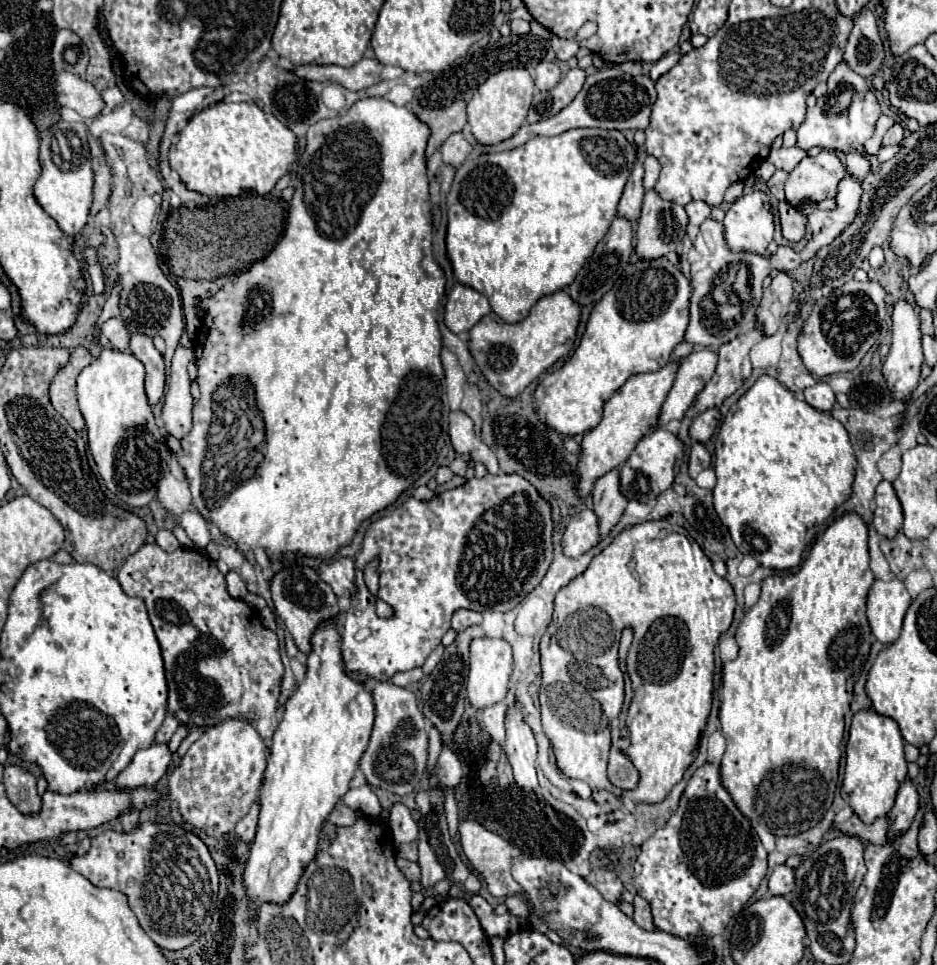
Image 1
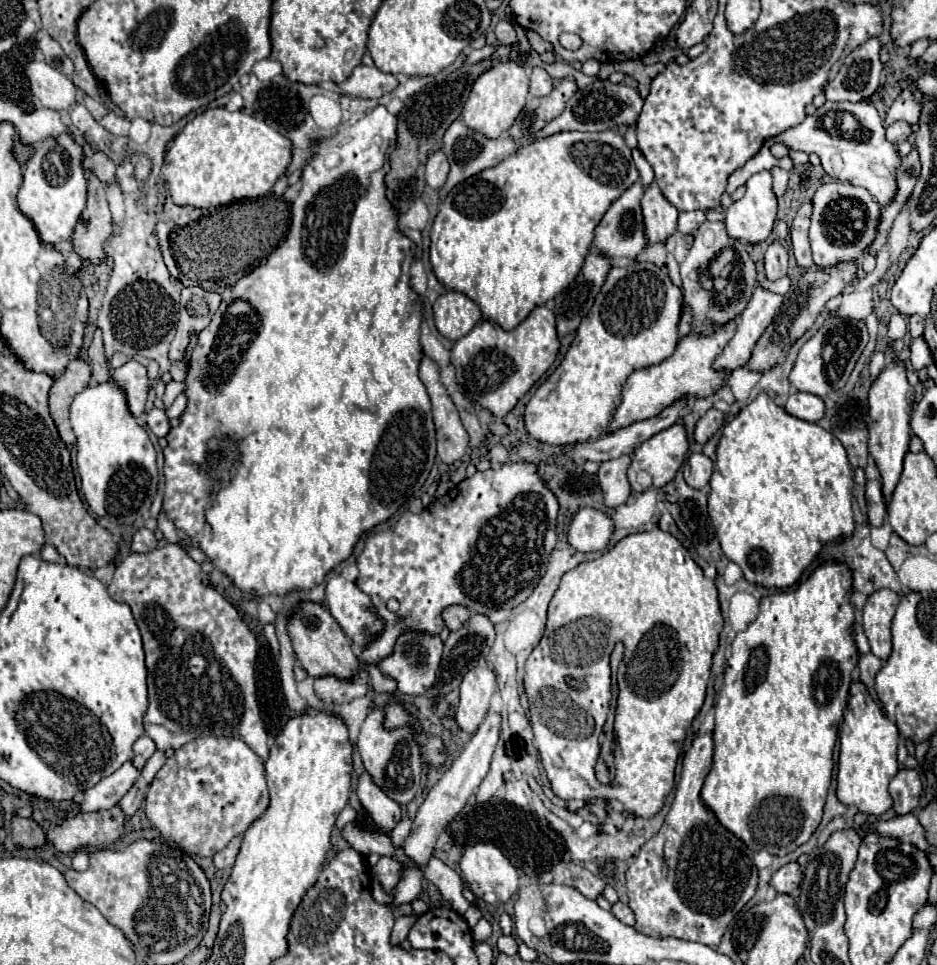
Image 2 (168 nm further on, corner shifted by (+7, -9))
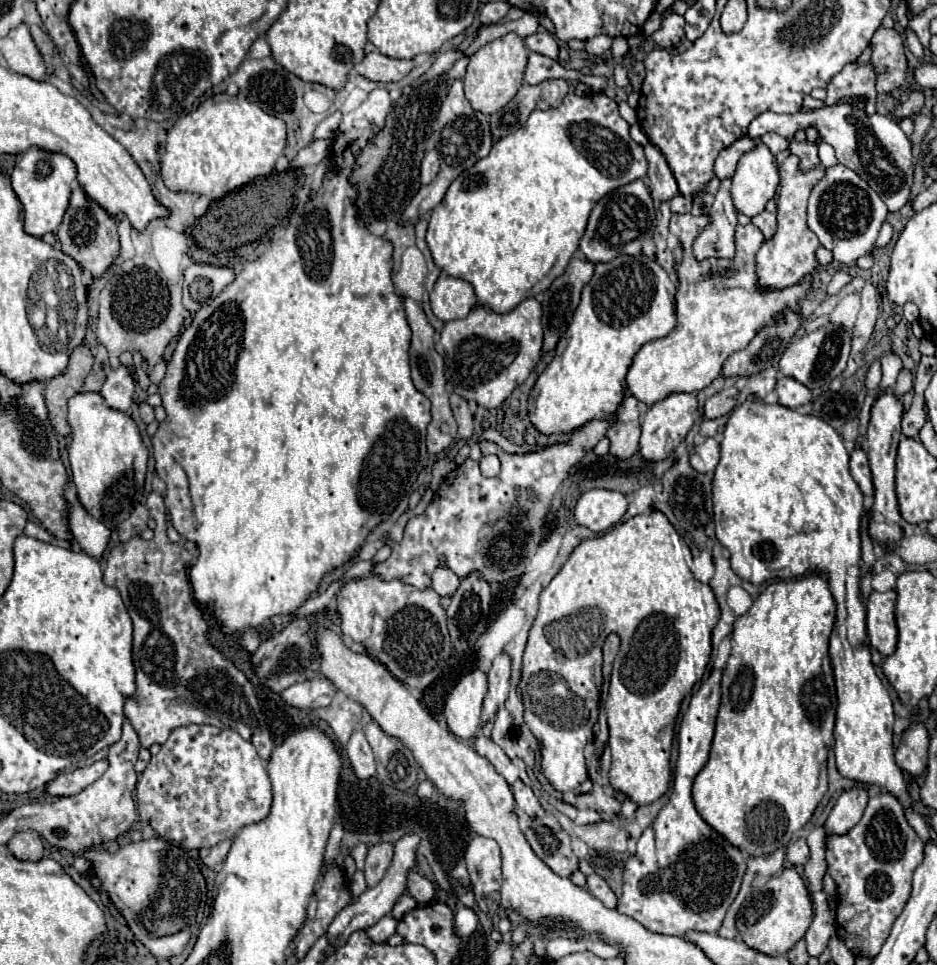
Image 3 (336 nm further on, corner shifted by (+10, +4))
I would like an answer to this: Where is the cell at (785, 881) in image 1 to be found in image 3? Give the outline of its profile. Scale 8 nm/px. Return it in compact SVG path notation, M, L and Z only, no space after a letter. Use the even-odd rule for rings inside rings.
M799 838L799 840L791 842L791 844L787 846L785 858L787 858L787 862L789 862L791 866L803 866L803 864L807 862L807 858L809 858L809 848L807 848L807 844L805 844L805 838Z

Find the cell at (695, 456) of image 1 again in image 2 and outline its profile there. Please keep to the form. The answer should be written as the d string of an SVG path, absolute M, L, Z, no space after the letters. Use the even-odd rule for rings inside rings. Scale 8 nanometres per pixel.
M692 453L692 455L686 459L682 471L684 471L684 479L686 479L686 483L688 483L690 487L702 489L702 487L708 485L710 477L712 477L714 463L712 463L712 459L708 459L704 453Z

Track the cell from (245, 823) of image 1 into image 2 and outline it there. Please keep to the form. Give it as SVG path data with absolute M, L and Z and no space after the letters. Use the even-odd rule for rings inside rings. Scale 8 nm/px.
M238 835L238 837L234 837L234 839L228 843L228 847L226 847L224 851L218 851L218 853L212 857L216 869L230 869L230 867L234 865L234 861L236 861L236 855L238 855L238 851L240 851L240 845L242 845L242 837Z

